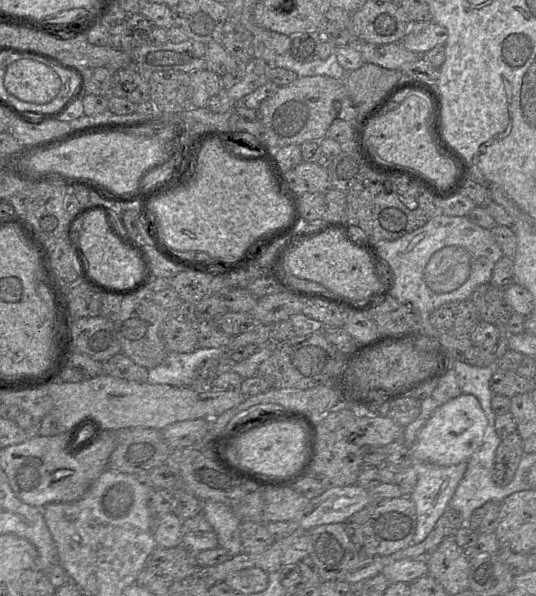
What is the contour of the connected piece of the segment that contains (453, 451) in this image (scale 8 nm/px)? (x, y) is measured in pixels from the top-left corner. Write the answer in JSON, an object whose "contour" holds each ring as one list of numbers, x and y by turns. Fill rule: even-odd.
{"contour":[[461,393,437,408,419,431,410,446,413,459,439,466,466,462,480,447,488,419,479,400,472,394]]}

